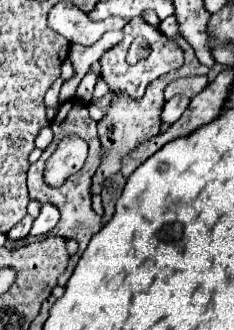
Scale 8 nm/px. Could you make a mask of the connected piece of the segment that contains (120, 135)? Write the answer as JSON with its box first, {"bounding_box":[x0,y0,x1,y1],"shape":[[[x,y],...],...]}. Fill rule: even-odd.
{"bounding_box":[91,34,209,194],"shape":[[[179,34],[179,36],[173,36],[171,40],[173,40],[177,46],[181,46],[181,48],[185,50],[185,64],[183,64],[179,70],[175,70],[175,74],[165,74],[165,76],[157,78],[155,82],[151,82],[151,84],[147,86],[145,96],[139,98],[139,100],[127,96],[127,94],[121,92],[121,90],[113,92],[115,98],[113,98],[109,110],[105,112],[103,120],[99,120],[99,124],[97,124],[97,128],[99,128],[99,140],[101,140],[103,148],[105,148],[107,156],[105,156],[105,160],[101,162],[101,166],[97,168],[97,172],[95,172],[95,176],[93,176],[93,186],[91,186],[91,192],[93,192],[93,194],[101,194],[101,190],[103,190],[103,180],[109,178],[109,176],[113,176],[113,174],[117,174],[117,172],[121,170],[121,160],[123,160],[123,156],[127,156],[129,152],[133,152],[133,150],[135,150],[139,144],[143,144],[145,140],[155,138],[155,136],[159,134],[159,126],[161,126],[159,114],[161,114],[161,108],[163,108],[163,104],[165,104],[163,92],[165,92],[167,84],[173,82],[173,80],[177,80],[177,78],[183,78],[183,76],[207,76],[209,68],[203,66],[203,64],[195,58],[193,48],[189,46],[189,42],[185,42],[185,38],[181,38],[181,34]]]}

